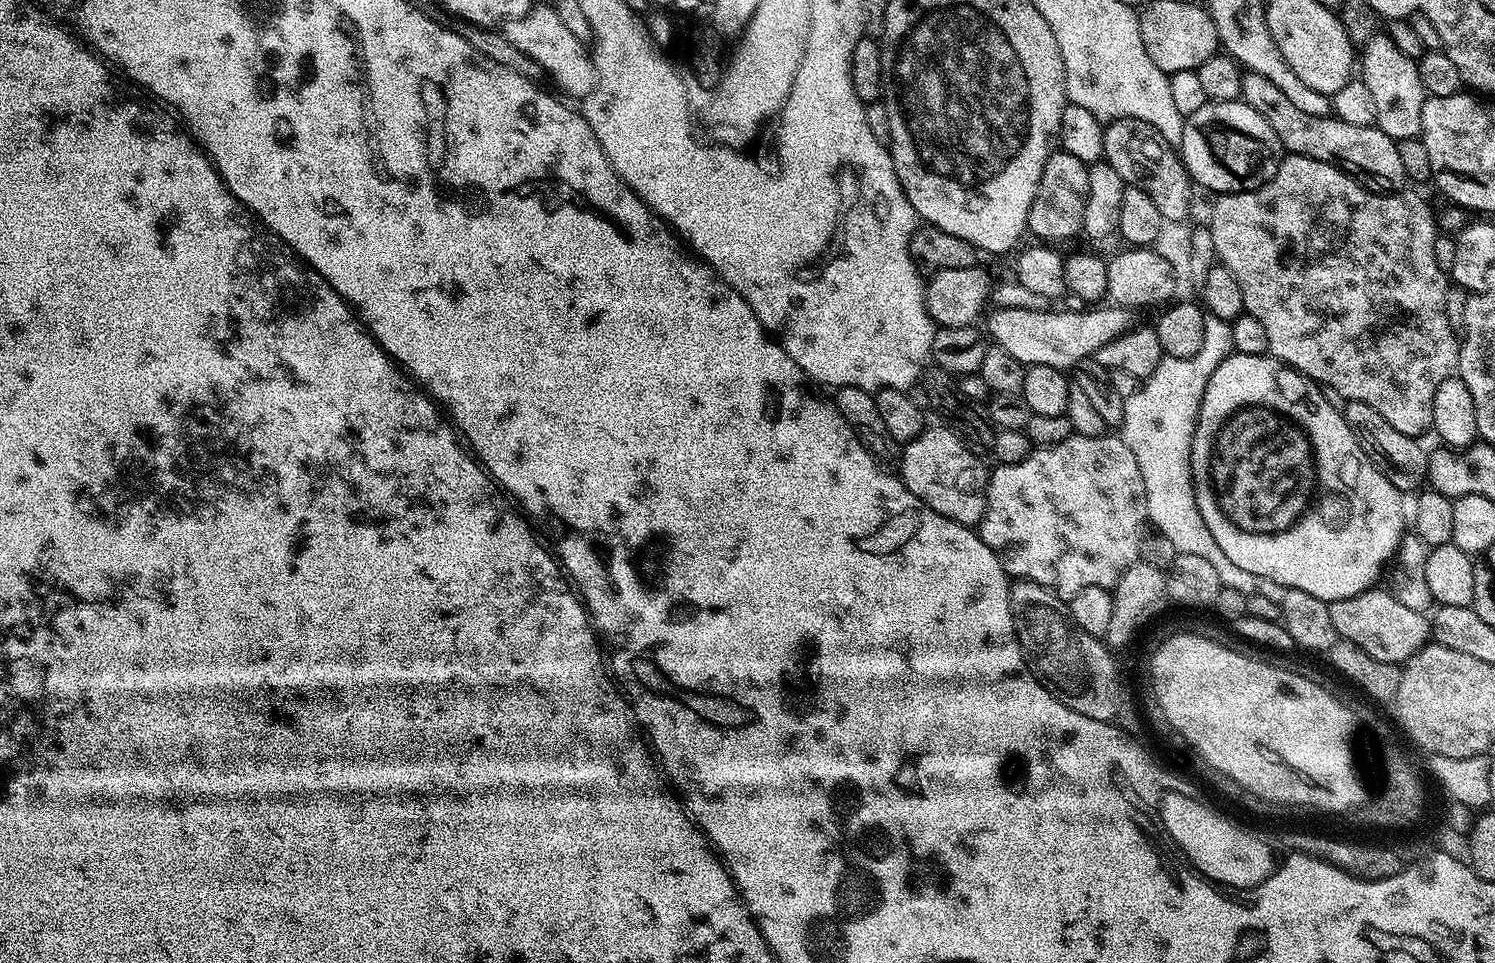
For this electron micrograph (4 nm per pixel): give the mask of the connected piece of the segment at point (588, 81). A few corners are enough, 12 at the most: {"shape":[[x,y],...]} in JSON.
{"shape":[[533,6],[503,36],[572,96],[596,65],[555,7]]}

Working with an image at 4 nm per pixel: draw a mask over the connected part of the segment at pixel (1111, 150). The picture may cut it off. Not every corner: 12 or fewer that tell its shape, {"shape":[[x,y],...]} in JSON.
{"shape":[[1141,120],[1104,129],[1103,159],[1166,222],[1192,212],[1177,149]]}

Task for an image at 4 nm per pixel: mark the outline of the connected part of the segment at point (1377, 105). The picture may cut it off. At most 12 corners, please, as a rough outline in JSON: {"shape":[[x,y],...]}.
{"shape":[[1386,34],[1363,45],[1358,72],[1375,127],[1420,136],[1426,93],[1418,63]]}

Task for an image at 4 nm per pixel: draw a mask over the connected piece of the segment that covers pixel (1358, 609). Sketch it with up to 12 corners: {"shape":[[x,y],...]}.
{"shape":[[1373,586],[1331,601],[1342,639],[1387,664],[1429,643],[1429,617]]}

